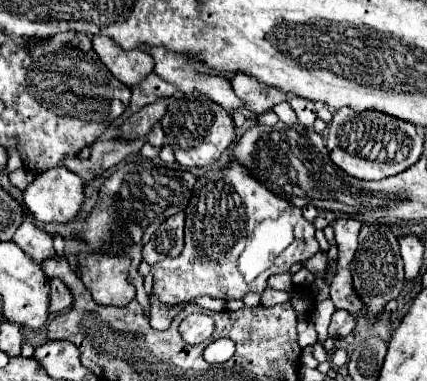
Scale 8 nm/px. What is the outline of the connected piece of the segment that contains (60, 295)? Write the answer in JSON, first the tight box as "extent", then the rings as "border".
{"extent":[49,279,73,313],"border":[[[51,279],[49,283],[51,283],[51,307],[49,307],[49,311],[51,313],[65,311],[73,303],[73,295],[71,295],[69,287],[61,279]]]}

